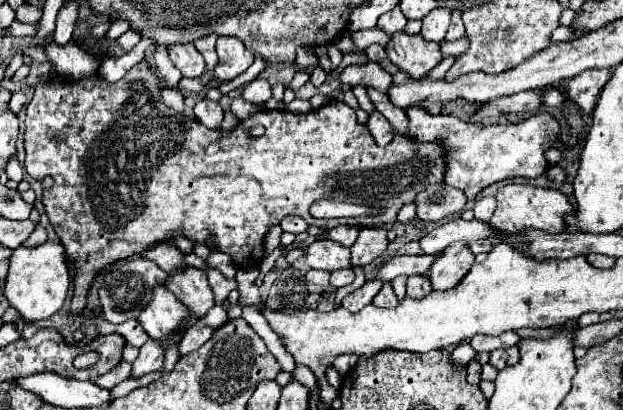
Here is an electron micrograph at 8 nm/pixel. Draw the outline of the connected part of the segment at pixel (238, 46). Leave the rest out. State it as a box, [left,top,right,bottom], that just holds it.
[213,36,253,82]

